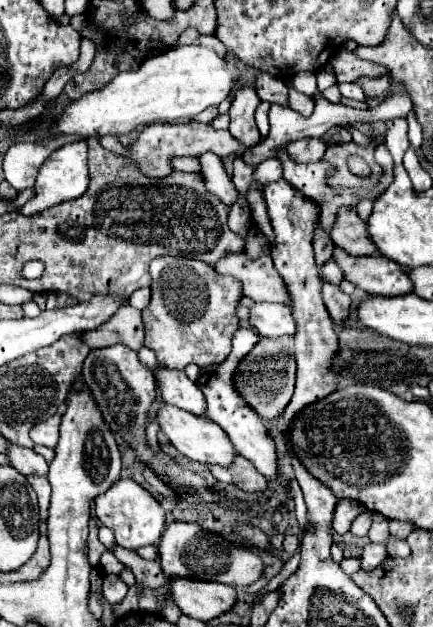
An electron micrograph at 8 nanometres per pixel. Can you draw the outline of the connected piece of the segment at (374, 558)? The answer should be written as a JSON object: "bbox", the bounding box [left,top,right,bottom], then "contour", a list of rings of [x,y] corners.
{"bbox":[362,544,388,570],"contour":[[[368,544],[364,548],[364,554],[362,554],[362,570],[374,570],[376,566],[380,566],[380,562],[388,556],[386,548],[380,546],[380,544]]]}

